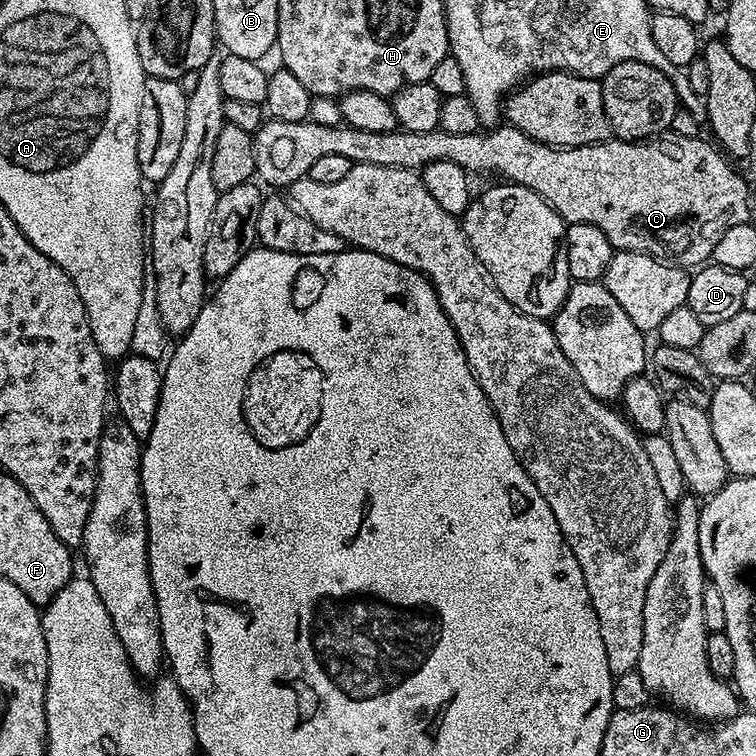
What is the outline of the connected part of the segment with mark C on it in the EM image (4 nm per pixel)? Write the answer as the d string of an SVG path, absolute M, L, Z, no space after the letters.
M268 118L255 132L254 143L256 176L273 184L276 190L286 190L294 182L305 179L314 161L326 154L342 154L342 158L350 158L353 164L413 170L422 170L430 162L449 160L454 162L454 166L462 166L469 174L489 172L496 176L492 178L534 190L534 194L541 196L564 219L565 225L598 226L598 230L610 238L613 249L641 252L685 270L703 265L711 257L714 246L718 246L718 238L722 238L730 226L746 224L753 219L752 192L747 182L727 164L729 161L723 151L715 147L712 149L700 136L661 134L647 140L609 138L598 144L557 148L554 144L538 142L511 126L496 126L474 134L446 134L439 128L426 130L426 134L414 134L403 130L371 132L337 124L318 126L311 119L282 122Z

